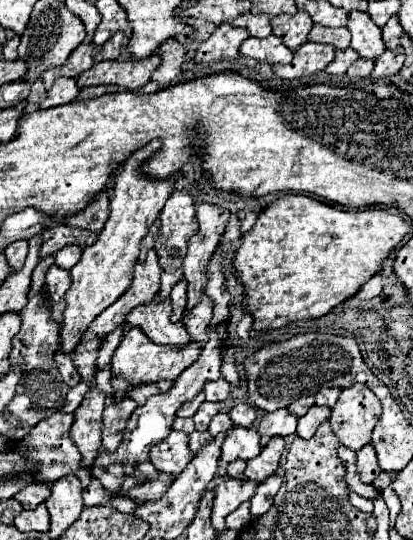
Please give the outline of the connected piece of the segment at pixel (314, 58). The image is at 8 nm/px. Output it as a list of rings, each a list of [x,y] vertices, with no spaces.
[[[304,43],[294,51],[294,59],[288,65],[274,65],[274,73],[280,79],[300,79],[306,75],[312,75],[316,71],[322,71],[332,59],[334,59],[334,47],[332,45],[320,45],[320,43]]]

